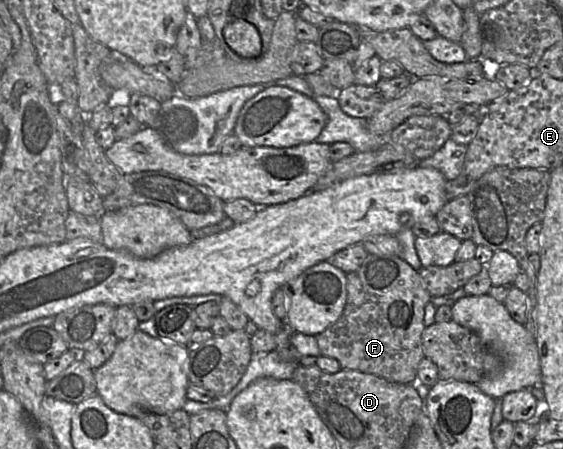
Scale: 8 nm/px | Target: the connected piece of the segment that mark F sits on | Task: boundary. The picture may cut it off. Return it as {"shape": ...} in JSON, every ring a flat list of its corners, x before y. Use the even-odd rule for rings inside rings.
{"shape":[[370,254,361,266,347,277,347,302,339,319,315,335,321,355,335,358,342,369,374,374,392,382,415,384,417,370,425,357,422,333,424,312,432,299,418,271,395,255]]}

